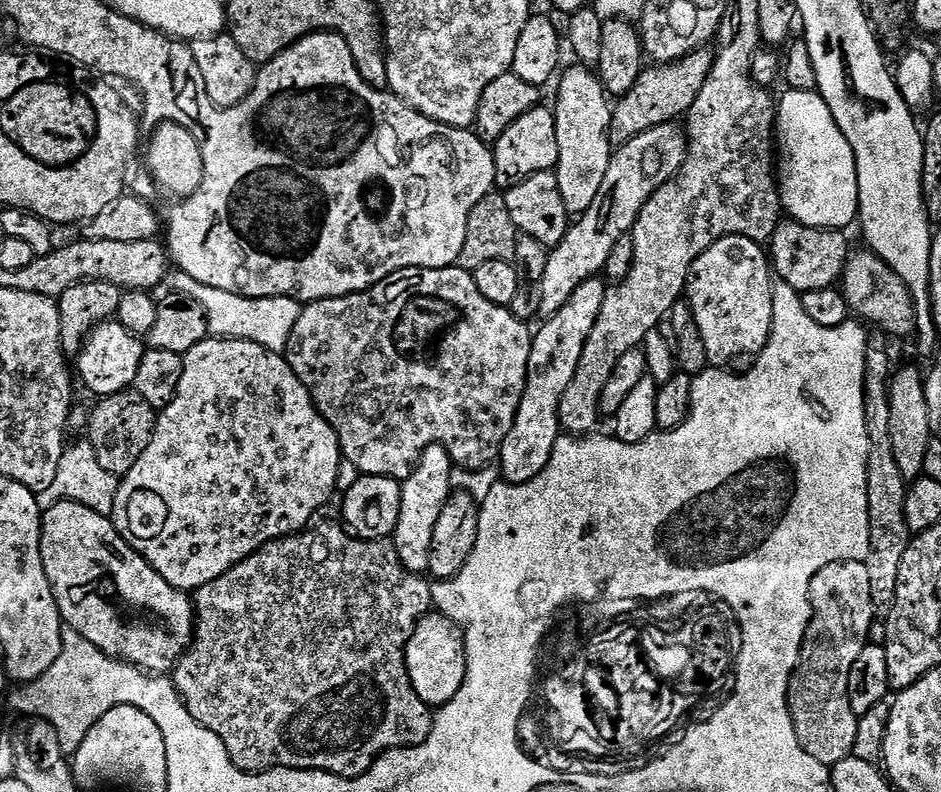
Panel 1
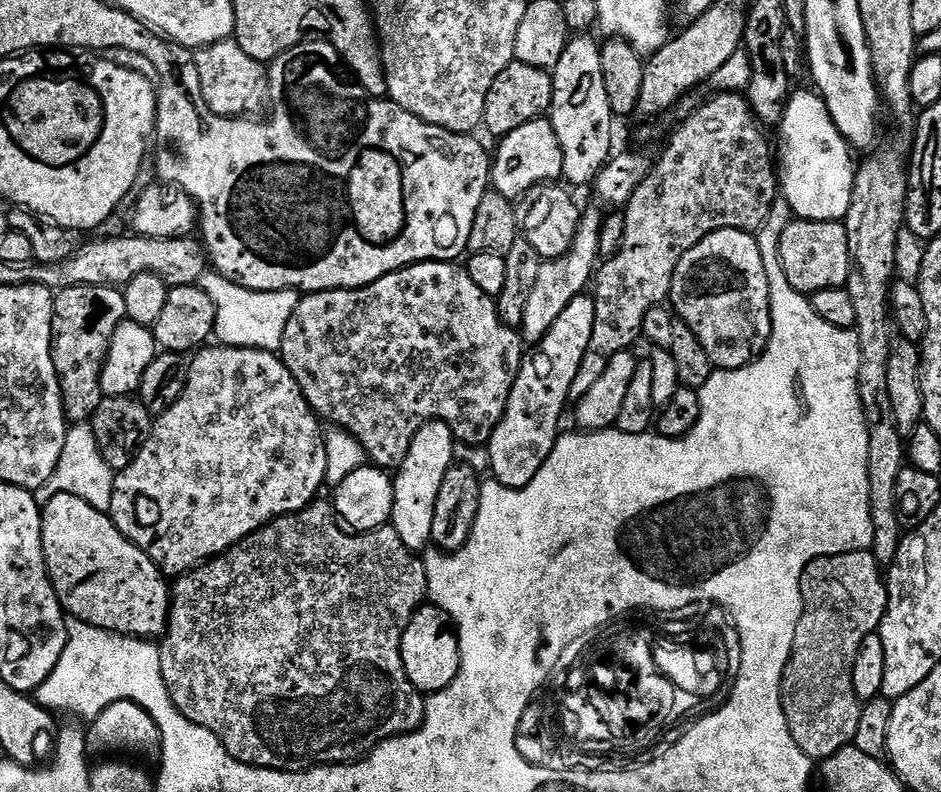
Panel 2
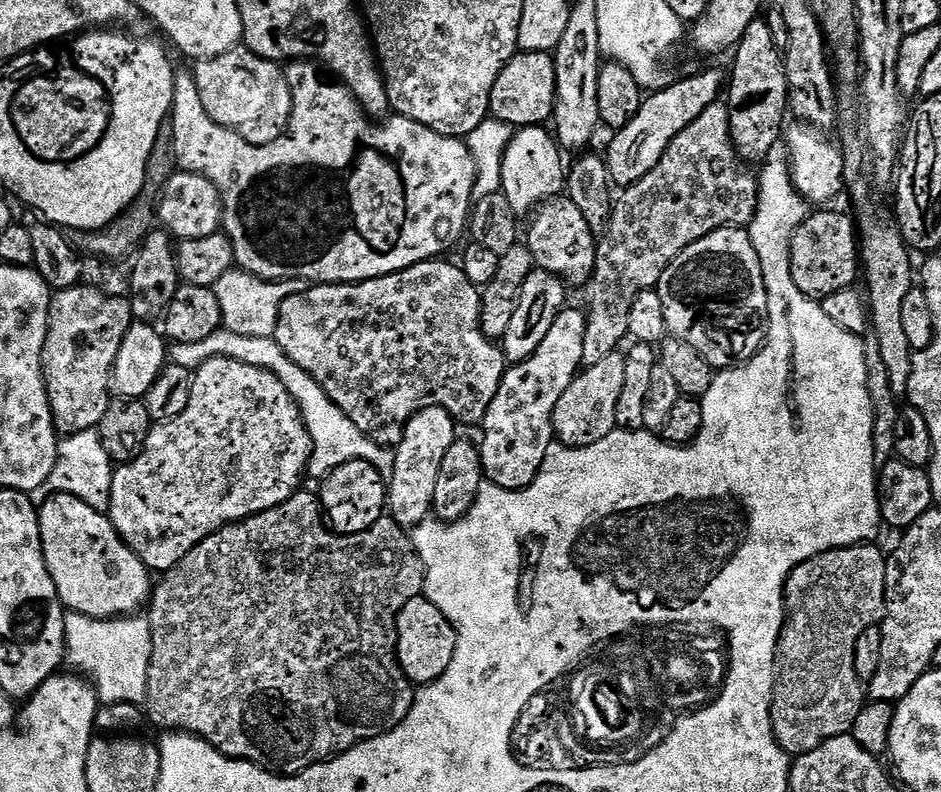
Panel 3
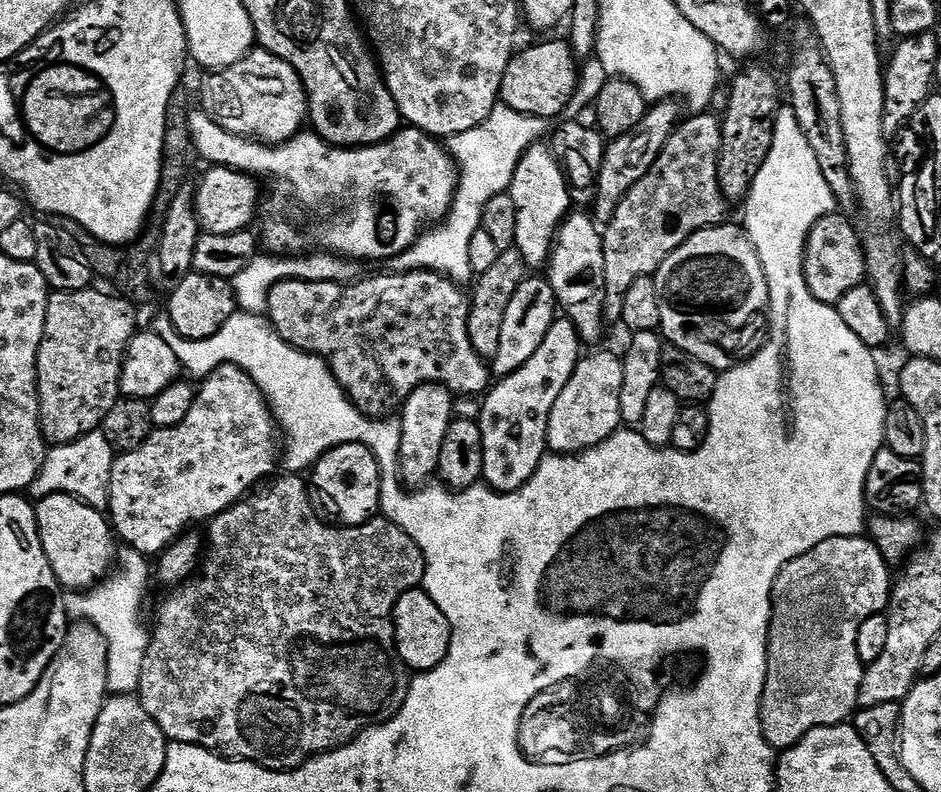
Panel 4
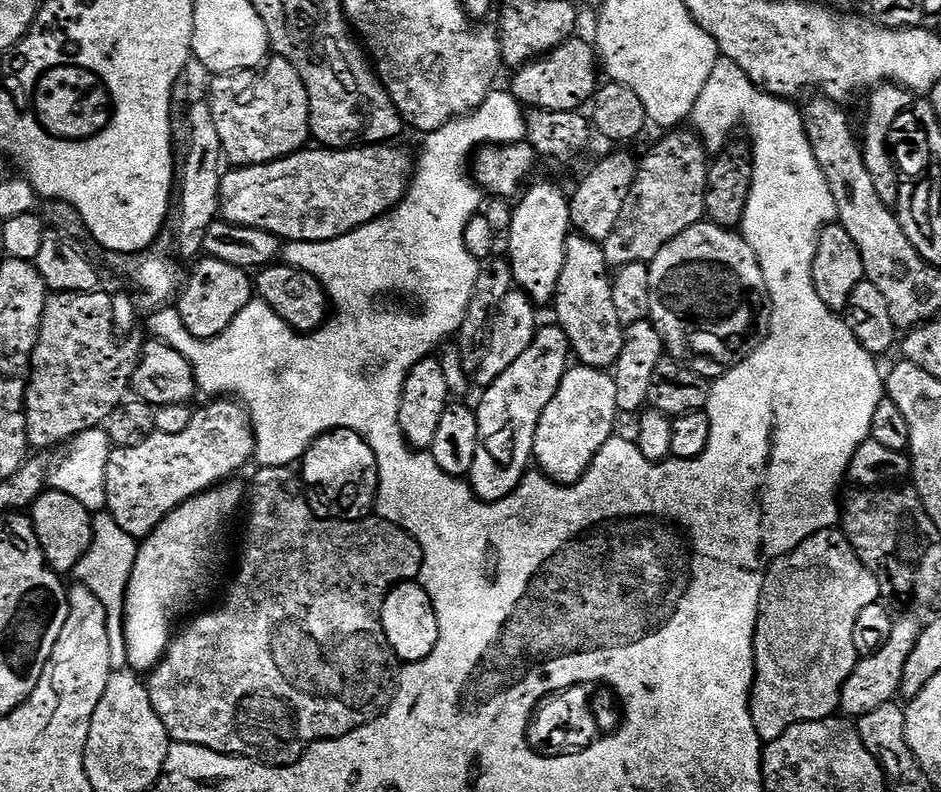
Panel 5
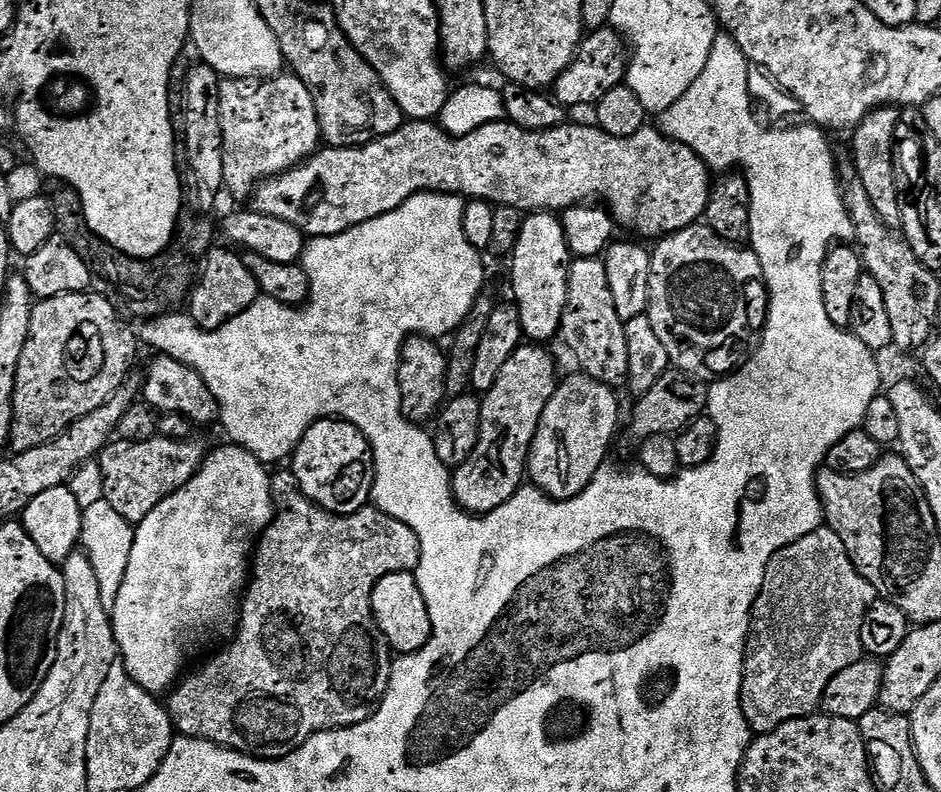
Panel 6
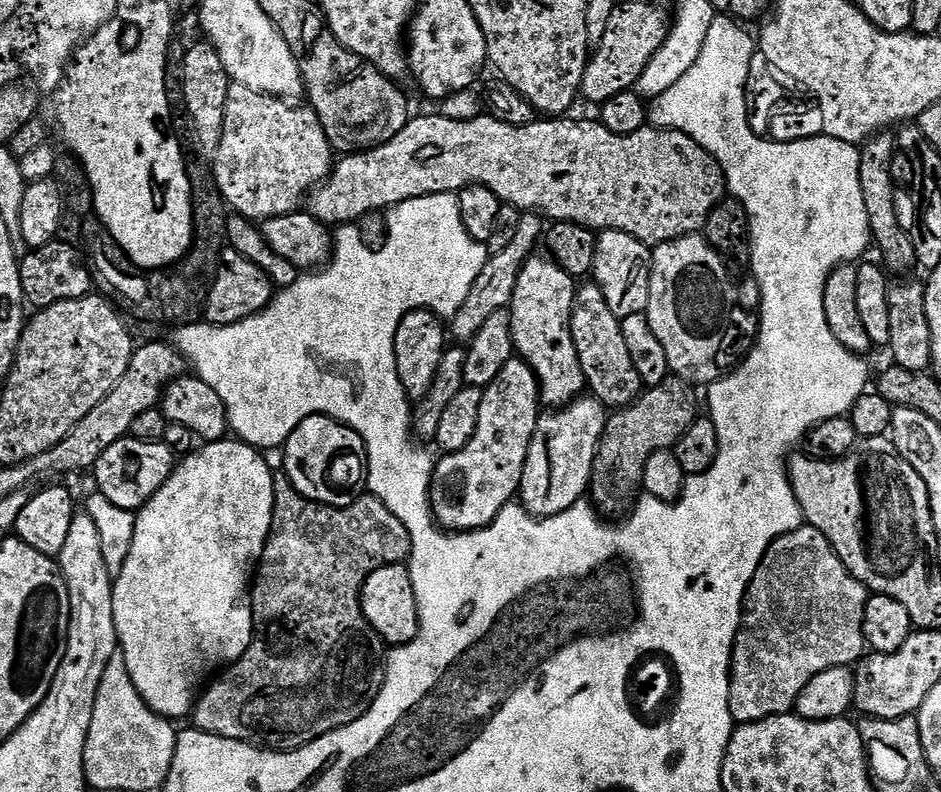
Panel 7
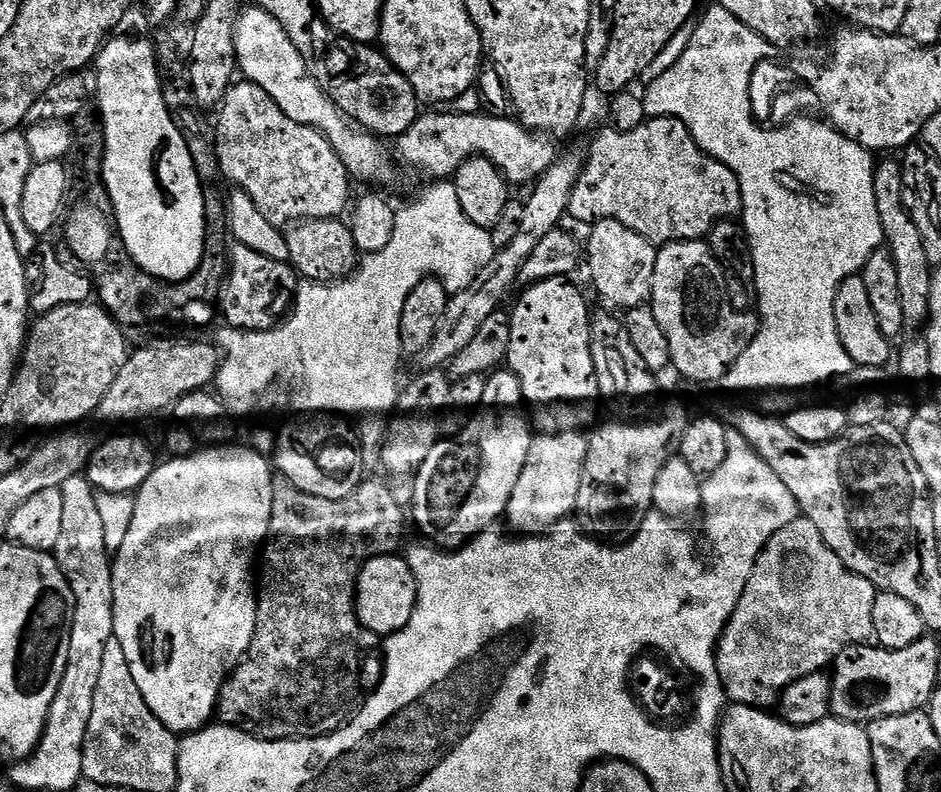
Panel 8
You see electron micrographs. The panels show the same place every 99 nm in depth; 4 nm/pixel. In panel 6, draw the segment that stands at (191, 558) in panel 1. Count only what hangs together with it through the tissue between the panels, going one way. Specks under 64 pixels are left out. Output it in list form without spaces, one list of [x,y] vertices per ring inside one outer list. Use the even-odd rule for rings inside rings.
[[[157,438],[146,442],[117,439],[100,453],[98,463],[104,479],[104,499],[134,526],[140,523],[158,502],[165,500],[174,490],[186,486],[193,474],[204,463],[206,448],[191,440],[165,440]]]

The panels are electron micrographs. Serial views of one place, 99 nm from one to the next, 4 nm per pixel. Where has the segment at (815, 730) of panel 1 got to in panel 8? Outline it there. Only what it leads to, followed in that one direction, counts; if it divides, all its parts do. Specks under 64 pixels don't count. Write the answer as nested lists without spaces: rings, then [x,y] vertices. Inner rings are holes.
[[[797,515],[796,520],[790,522],[790,526],[782,526],[782,530],[778,530],[778,534],[771,536],[767,546],[758,554],[750,578],[746,582],[746,590],[742,594],[734,614],[728,619],[728,625],[724,628],[719,642],[716,643],[716,665],[718,666],[720,681],[724,687],[725,697],[734,704],[767,709],[768,704],[775,705],[777,703],[780,693],[784,691],[786,686],[798,682],[798,678],[806,678],[815,672],[824,672],[835,661],[836,657],[840,656],[852,644],[875,645],[874,602],[877,595],[878,589],[869,580],[854,574],[840,561],[838,554],[834,554],[834,550],[830,550],[830,546],[826,546],[822,534],[818,534],[818,526],[814,526],[814,522],[807,520],[804,515]]]

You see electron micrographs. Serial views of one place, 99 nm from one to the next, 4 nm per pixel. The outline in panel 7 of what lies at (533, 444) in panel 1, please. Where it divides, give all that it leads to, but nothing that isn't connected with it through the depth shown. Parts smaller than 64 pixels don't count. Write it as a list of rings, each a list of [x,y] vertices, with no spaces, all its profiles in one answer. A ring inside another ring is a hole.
[[[519,358],[506,362],[498,378],[494,378],[494,382],[490,382],[484,389],[482,410],[478,410],[478,430],[474,430],[474,438],[470,438],[462,450],[439,457],[432,478],[431,493],[432,514],[441,528],[454,532],[473,532],[475,528],[486,527],[505,506],[513,503],[520,490],[526,454],[530,450],[532,435],[541,415],[540,382],[535,370]]]

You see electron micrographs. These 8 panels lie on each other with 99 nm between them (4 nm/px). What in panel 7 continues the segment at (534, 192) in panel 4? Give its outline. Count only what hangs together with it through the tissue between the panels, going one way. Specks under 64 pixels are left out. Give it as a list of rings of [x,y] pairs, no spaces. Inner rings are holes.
[[[533,254],[518,274],[518,286],[510,305],[512,347],[519,359],[536,372],[540,399],[548,406],[563,406],[585,391],[584,371],[572,337],[572,309],[576,303],[577,281],[547,255]]]

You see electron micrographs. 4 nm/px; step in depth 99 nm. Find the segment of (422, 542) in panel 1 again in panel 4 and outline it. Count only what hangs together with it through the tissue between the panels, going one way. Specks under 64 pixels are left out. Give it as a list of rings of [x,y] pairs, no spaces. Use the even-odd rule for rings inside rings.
[[[423,384],[404,399],[400,421],[400,463],[398,475],[405,485],[423,486],[437,475],[438,458],[442,454],[442,442],[446,430],[453,422],[453,393],[442,384]]]

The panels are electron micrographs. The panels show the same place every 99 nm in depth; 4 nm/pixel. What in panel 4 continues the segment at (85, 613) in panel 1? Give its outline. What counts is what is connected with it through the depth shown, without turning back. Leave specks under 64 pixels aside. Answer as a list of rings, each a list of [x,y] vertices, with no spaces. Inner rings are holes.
[[[66,494],[47,496],[45,500],[41,500],[35,505],[35,509],[36,521],[40,527],[40,537],[42,538],[42,550],[46,550],[46,558],[58,578],[61,589],[87,590],[94,588],[113,571],[114,561],[118,556],[118,540],[105,513],[91,508],[89,504],[82,503],[76,496],[67,496]]]

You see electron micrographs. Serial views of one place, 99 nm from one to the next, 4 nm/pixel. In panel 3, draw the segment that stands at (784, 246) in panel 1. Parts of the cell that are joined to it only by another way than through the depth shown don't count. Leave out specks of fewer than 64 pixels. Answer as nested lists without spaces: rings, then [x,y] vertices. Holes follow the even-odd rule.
[[[828,210],[813,211],[798,226],[798,230],[792,239],[790,246],[790,274],[794,278],[794,286],[802,290],[811,300],[825,300],[830,294],[837,290],[846,290],[853,287],[862,272],[862,259],[860,257],[860,241],[858,239],[858,224],[844,212],[824,212]]]

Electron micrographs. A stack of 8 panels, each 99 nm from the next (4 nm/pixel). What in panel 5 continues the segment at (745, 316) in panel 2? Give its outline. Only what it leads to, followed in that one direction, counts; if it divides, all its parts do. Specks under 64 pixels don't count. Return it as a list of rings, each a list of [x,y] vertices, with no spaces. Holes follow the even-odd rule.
[[[701,222],[690,226],[690,230],[682,230],[682,234],[678,234],[678,238],[674,238],[674,242],[666,242],[666,246],[662,246],[662,250],[658,250],[658,254],[648,264],[648,273],[650,274],[650,306],[652,307],[650,319],[652,325],[656,327],[660,337],[664,339],[667,355],[694,369],[698,375],[709,378],[724,376],[728,373],[729,368],[742,363],[768,335],[770,301],[766,278],[762,274],[762,266],[758,262],[754,250],[744,241],[744,237],[739,231],[720,228],[711,222]]]

